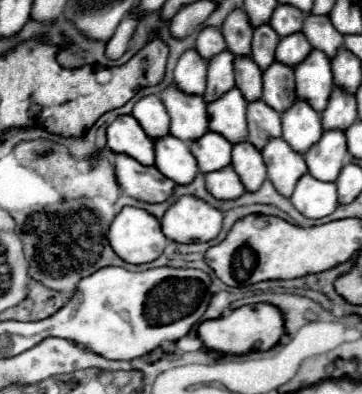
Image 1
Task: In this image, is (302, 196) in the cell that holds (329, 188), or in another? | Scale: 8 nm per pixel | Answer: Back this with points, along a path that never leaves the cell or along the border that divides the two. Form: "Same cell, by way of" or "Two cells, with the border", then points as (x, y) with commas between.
Same cell, by way of (315, 193)

